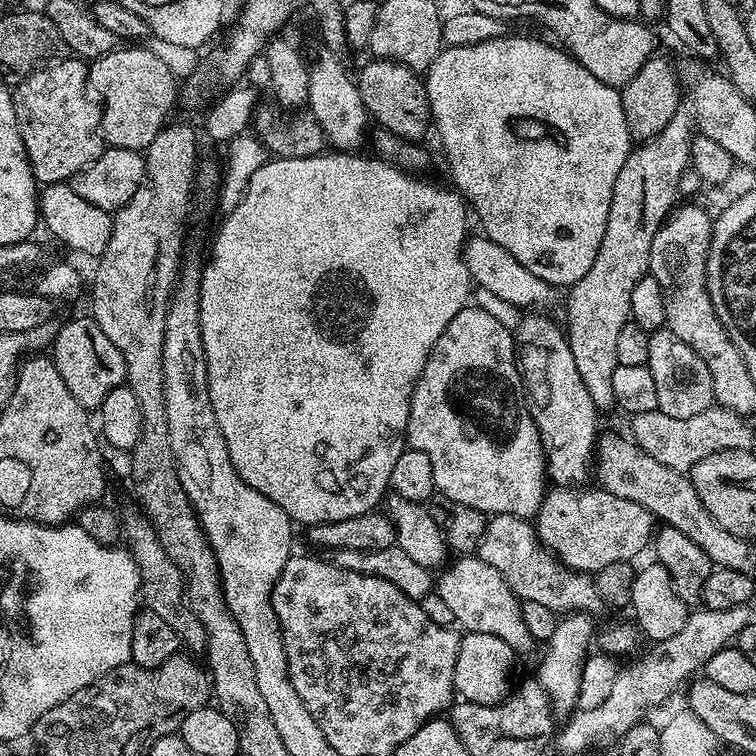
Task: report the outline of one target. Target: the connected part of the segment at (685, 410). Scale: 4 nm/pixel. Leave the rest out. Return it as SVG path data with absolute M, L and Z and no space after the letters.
M668 327L660 328L650 335L650 358L647 363L650 375L658 393L656 411L666 414L675 420L694 418L694 414L702 414L702 410L713 407L714 382L710 378L710 370L706 370L706 362L675 336Z

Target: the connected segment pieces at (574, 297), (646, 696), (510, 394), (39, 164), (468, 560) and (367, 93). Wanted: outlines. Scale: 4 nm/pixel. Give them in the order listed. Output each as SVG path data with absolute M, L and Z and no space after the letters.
M681 110L670 118L666 130L662 130L654 138L637 143L632 153L626 158L618 178L614 181L614 198L610 198L610 214L606 222L606 234L602 234L602 246L598 246L598 258L594 258L594 266L586 270L577 284L567 289L568 324L566 335L570 354L574 354L574 363L578 365L578 375L586 386L590 398L594 398L594 406L598 410L616 408L614 398L613 375L618 358L618 334L622 326L630 323L630 294L638 278L649 275L650 246L654 242L654 234L672 215L677 207L676 191L680 188L680 179L684 171L689 171L692 163L692 138L694 135L694 116L691 111Z
M747 605L731 610L693 609L678 633L651 643L638 660L621 667L605 702L593 710L574 712L565 721L567 724L561 732L559 729L556 744L558 740L559 748L566 754L580 754L604 744L613 745L631 726L641 723L646 712L664 703L680 685L683 687L690 677L703 669L705 662L718 650L735 641L741 630L752 622L749 610Z
M466 306L458 314L454 314L450 326L446 326L446 330L442 330L438 342L434 342L434 346L430 350L430 358L426 358L426 366L420 377L417 378L412 391L406 440L411 447L422 450L426 454L426 458L430 458L430 467L434 470L436 492L439 495L454 498L454 502L462 502L466 506L474 506L474 510L482 510L485 514L494 516L514 514L515 516L532 518L535 517L537 510L542 506L546 491L544 447L540 441L536 424L532 421L532 415L528 412L526 393L520 379L513 329L511 327L507 328L497 316L495 311L487 313L478 307Z
M80 58L68 59L72 60L60 60L57 64L50 65L49 68L47 66L37 68L22 83L15 85L12 92L14 118L18 122L18 130L26 146L32 173L37 185L40 186L71 181L72 176L78 174L78 170L82 170L90 162L97 160L106 147L104 135L100 133L101 107L90 95L85 61Z
M464 554L454 560L445 565L436 578L436 594L449 607L453 621L463 631L502 638L517 654L530 651L534 641L522 620L521 601L516 599L510 586L502 582L502 574L476 554Z
M372 58L369 61L355 81L369 117L379 127L390 130L390 134L396 134L398 138L423 141L425 139L423 136L430 132L432 124L432 111L428 91L424 88L424 80L405 64L379 58Z

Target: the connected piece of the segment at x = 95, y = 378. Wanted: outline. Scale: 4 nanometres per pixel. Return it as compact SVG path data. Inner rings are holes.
M84 314L77 320L61 323L52 339L50 355L58 374L62 374L62 382L70 389L70 394L78 398L78 402L89 410L98 410L102 402L106 402L106 394L110 390L121 387L125 383L126 362L122 362L122 354L118 354L118 346L102 334L102 326Z

